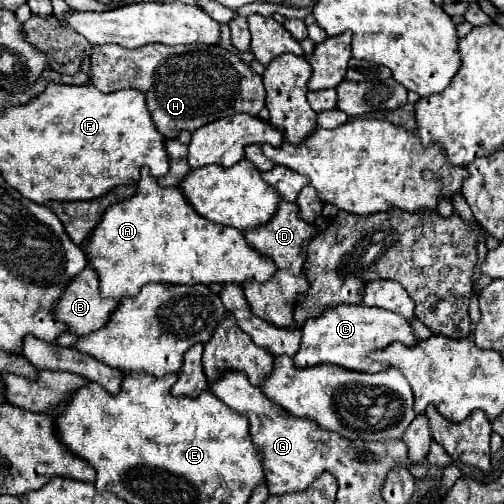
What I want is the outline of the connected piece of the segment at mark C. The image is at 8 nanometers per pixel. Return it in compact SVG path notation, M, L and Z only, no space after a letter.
M338 305L328 307L322 311L322 315L312 317L302 327L302 343L298 353L292 357L294 365L314 367L320 363L338 365L352 371L368 371L370 359L368 353L376 349L388 347L388 343L400 341L404 345L416 343L416 337L412 335L410 323L402 319L400 315L380 309L380 307L366 307L366 305Z

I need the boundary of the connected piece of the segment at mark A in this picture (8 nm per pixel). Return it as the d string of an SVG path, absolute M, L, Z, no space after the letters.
M148 167L140 169L140 179L136 183L136 193L122 201L110 205L92 235L86 241L86 257L88 267L98 273L100 279L100 295L120 299L124 295L140 293L140 287L146 283L172 283L172 285L198 285L198 283L238 283L258 281L264 283L272 277L274 265L270 259L264 259L258 251L254 251L244 235L226 225L218 225L202 219L178 191L178 187L160 187L158 181L150 175Z

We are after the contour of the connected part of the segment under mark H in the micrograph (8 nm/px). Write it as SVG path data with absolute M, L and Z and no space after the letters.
M152 43L136 51L128 51L116 45L96 47L92 53L90 81L102 93L116 89L138 89L146 95L148 111L156 129L174 139L182 129L194 131L206 123L212 123L234 113L258 115L264 109L266 91L262 77L246 65L240 55L220 45L160 45Z

